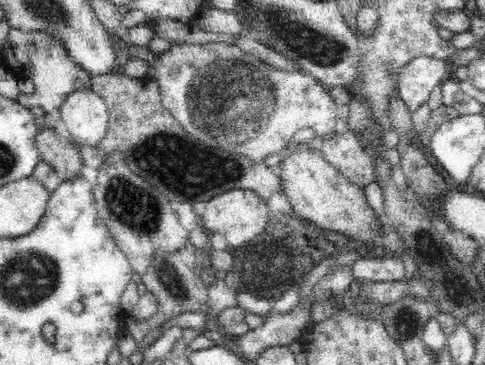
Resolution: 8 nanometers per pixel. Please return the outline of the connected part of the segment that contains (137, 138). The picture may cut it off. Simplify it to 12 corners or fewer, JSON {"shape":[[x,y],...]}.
{"shape":[[93,76],[99,153],[172,203],[237,188],[265,202],[278,170],[213,149],[165,109],[155,78]]}

